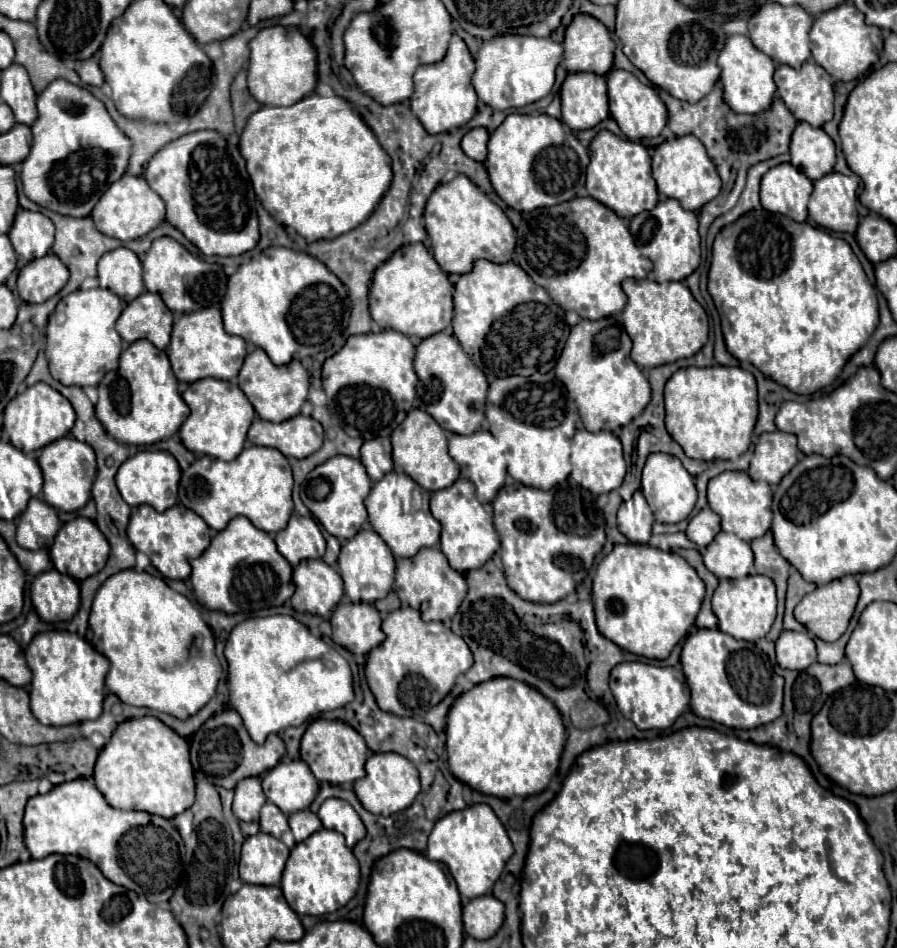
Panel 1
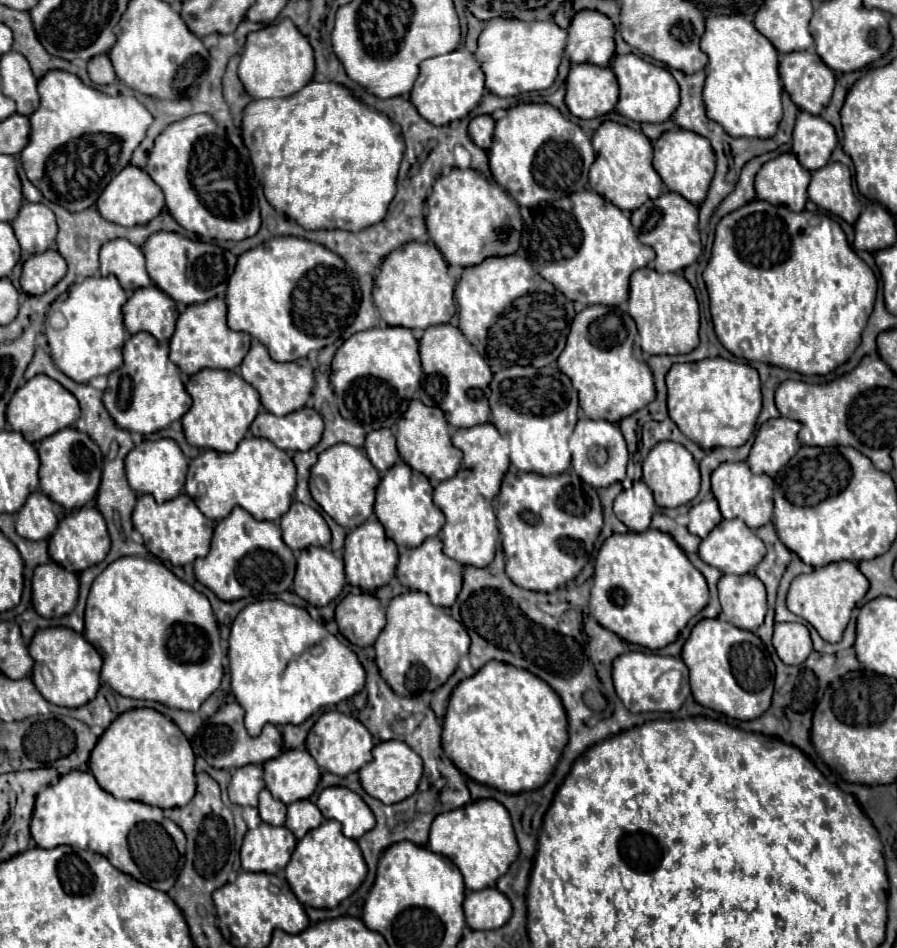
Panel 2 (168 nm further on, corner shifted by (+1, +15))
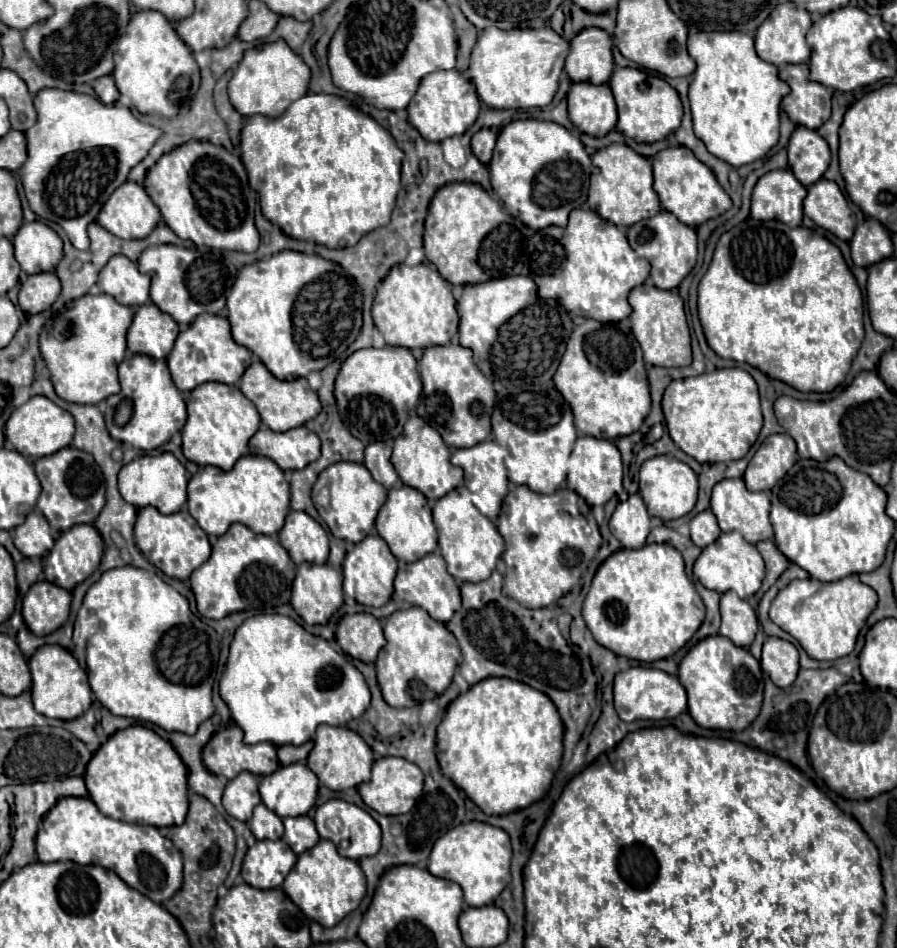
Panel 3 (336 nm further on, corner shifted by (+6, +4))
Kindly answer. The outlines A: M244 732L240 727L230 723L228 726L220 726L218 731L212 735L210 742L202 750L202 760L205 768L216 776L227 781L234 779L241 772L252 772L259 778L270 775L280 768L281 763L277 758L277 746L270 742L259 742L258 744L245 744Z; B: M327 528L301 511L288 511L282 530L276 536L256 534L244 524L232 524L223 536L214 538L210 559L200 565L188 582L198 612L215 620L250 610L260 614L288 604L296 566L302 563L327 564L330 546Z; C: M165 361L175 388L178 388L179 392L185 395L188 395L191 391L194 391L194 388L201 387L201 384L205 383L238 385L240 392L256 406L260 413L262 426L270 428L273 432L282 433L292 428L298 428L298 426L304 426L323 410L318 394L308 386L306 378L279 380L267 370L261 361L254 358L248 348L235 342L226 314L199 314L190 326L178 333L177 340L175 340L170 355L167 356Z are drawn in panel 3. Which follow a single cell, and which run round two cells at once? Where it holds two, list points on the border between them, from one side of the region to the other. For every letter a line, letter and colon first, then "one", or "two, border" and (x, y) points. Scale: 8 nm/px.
A: one
B: two, border (276, 536), (281, 546), (296, 565)
C: two, border (254, 358), (241, 375), (238, 384)

